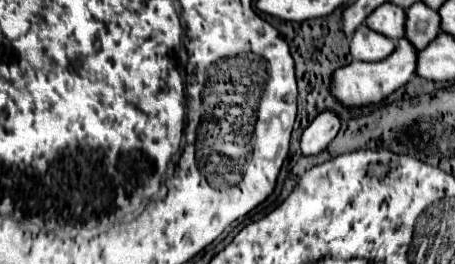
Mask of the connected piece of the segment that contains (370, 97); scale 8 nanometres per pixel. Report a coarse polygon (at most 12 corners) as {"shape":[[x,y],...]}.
{"shape":[[397,40],[381,62],[331,74],[329,92],[345,108],[379,104],[415,74],[413,44]]}

